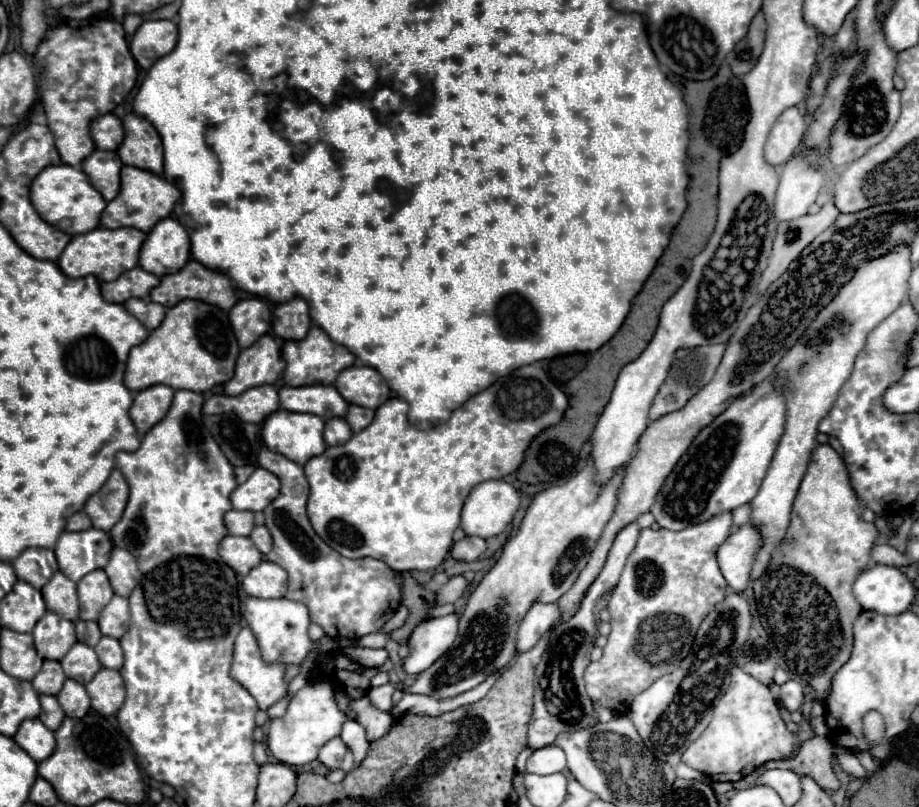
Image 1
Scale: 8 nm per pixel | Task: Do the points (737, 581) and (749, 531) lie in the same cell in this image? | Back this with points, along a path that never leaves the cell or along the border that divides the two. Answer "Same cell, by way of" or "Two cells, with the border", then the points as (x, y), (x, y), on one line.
Same cell, by way of (742, 551)

